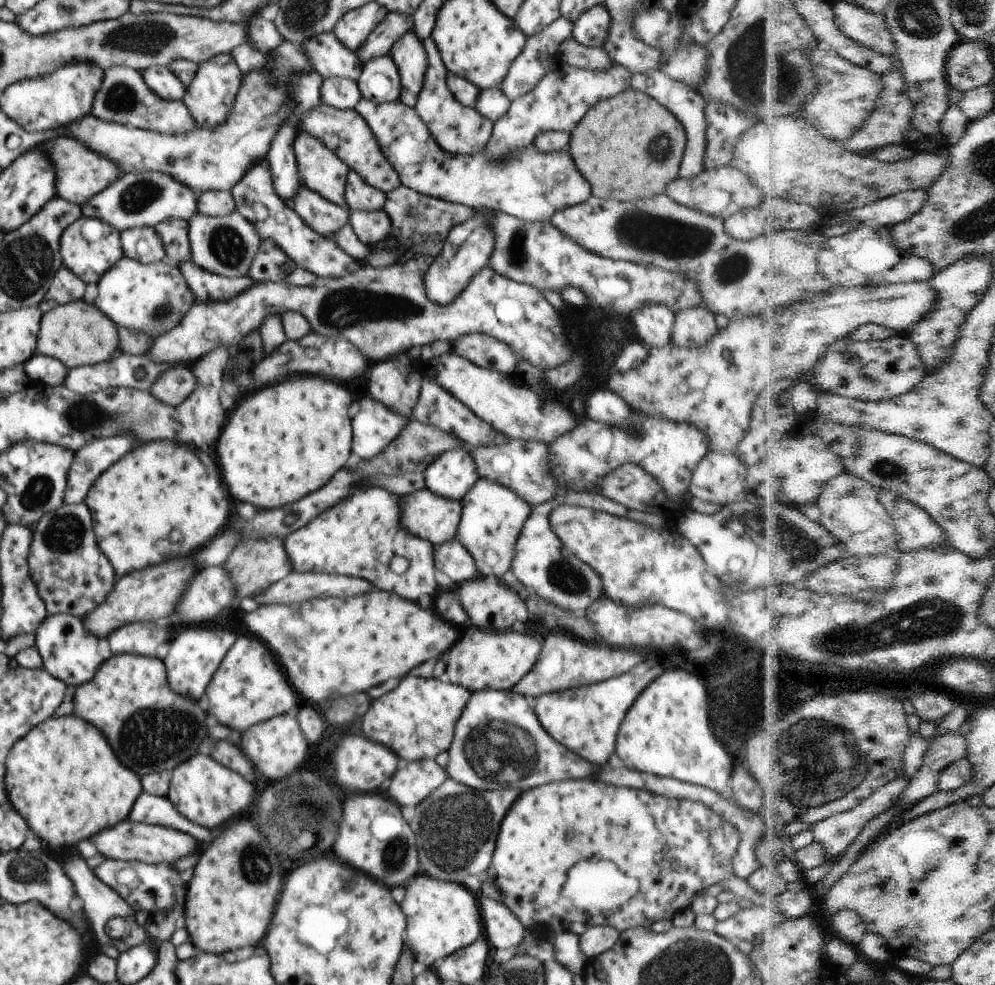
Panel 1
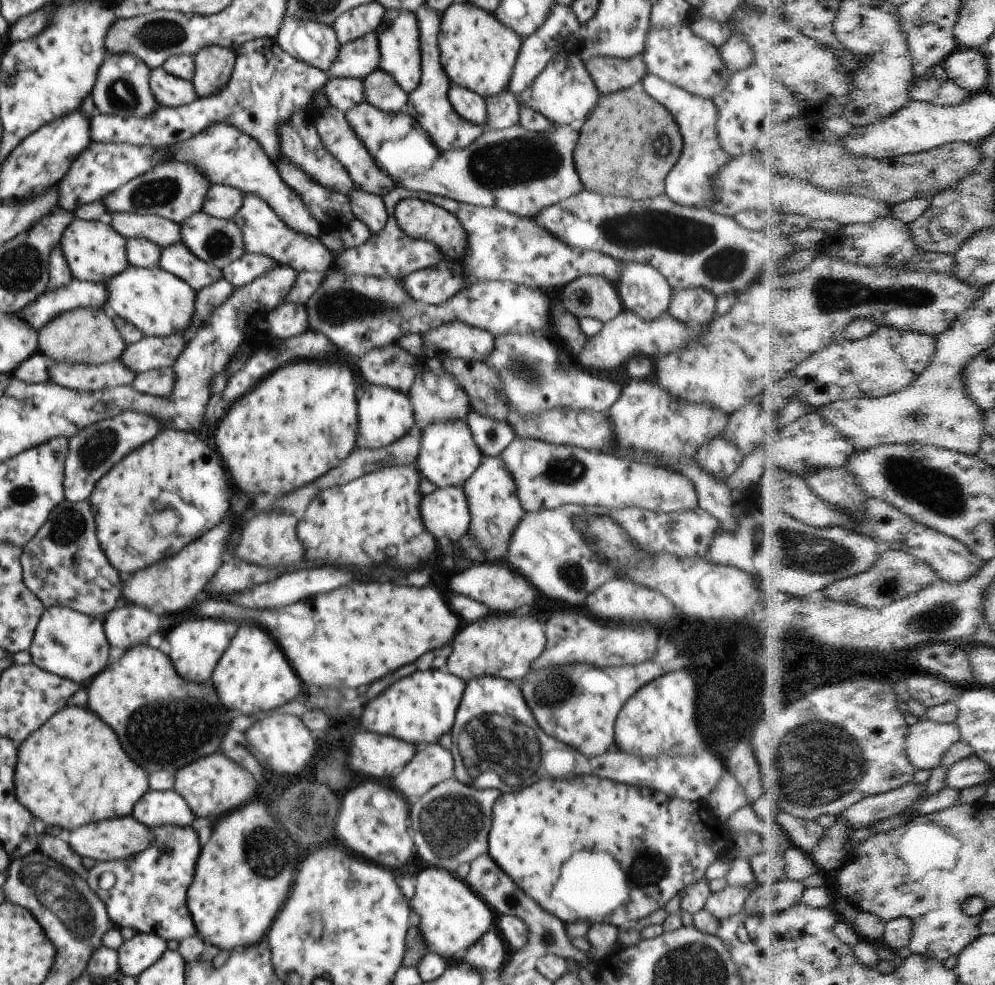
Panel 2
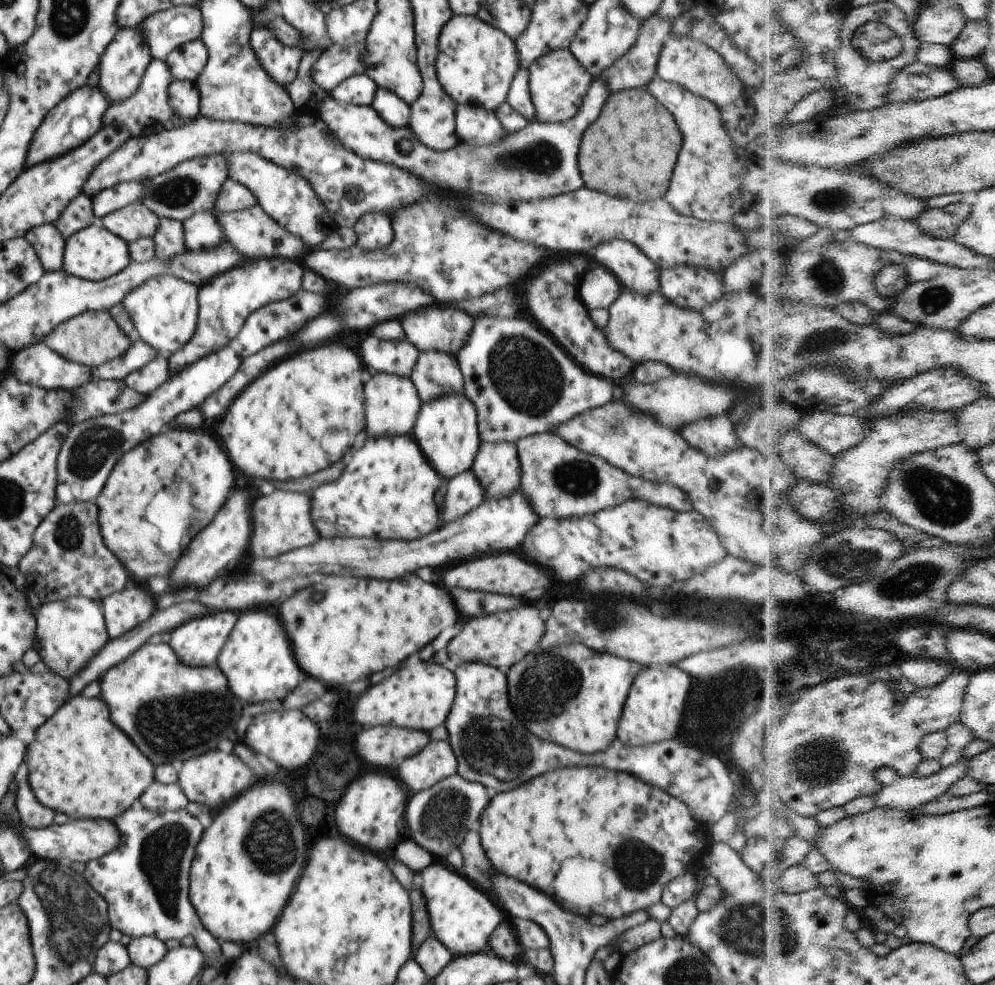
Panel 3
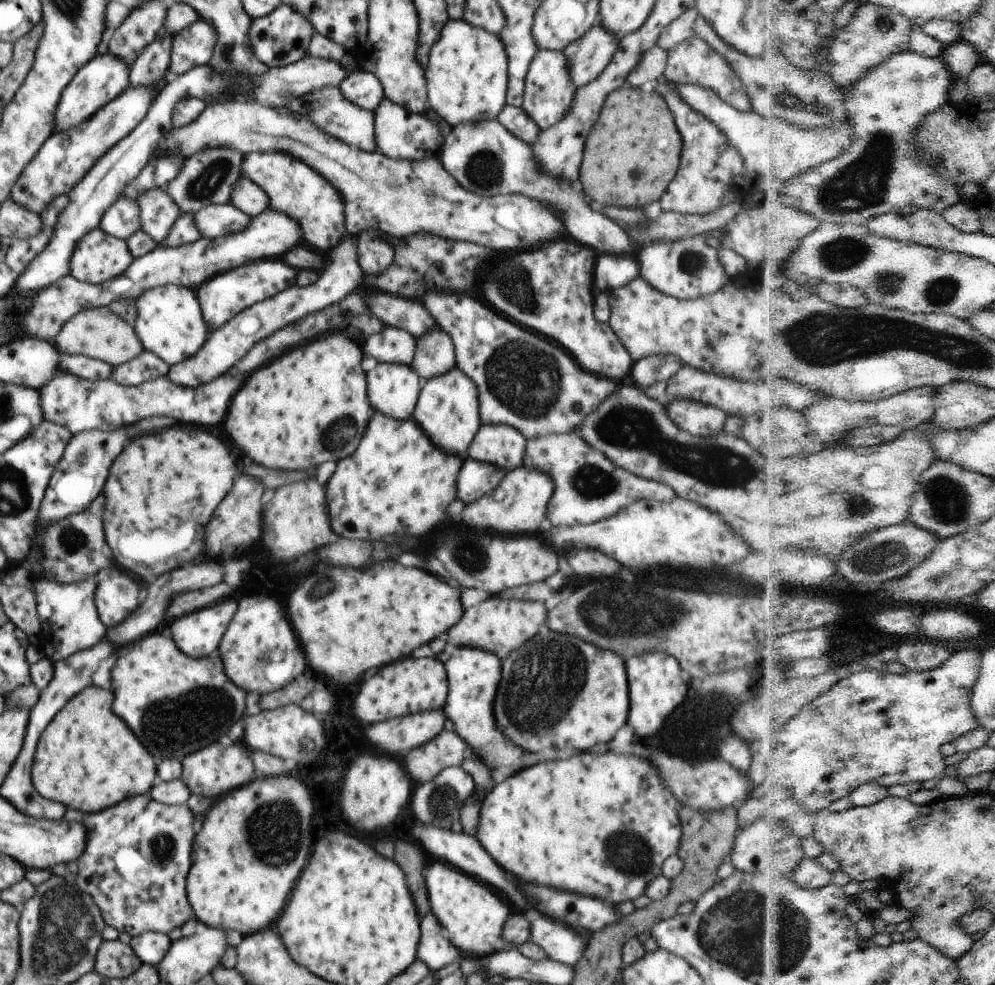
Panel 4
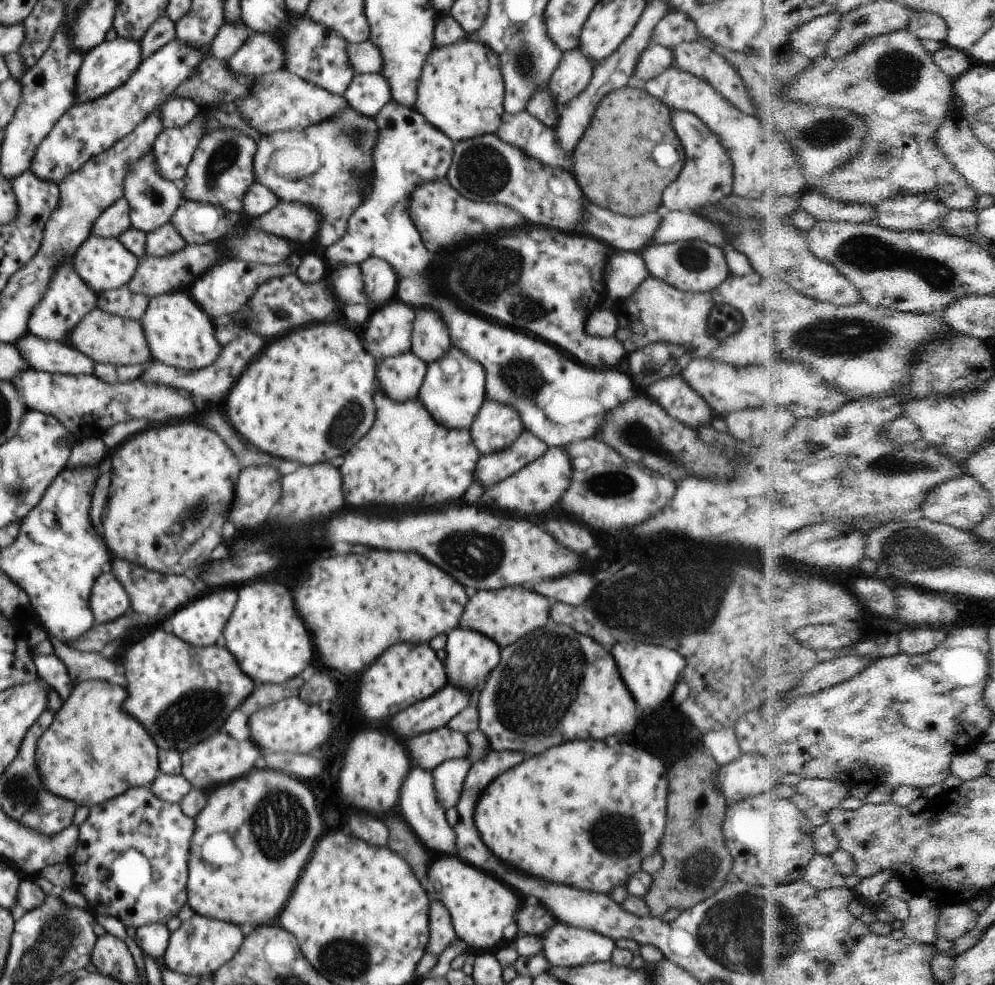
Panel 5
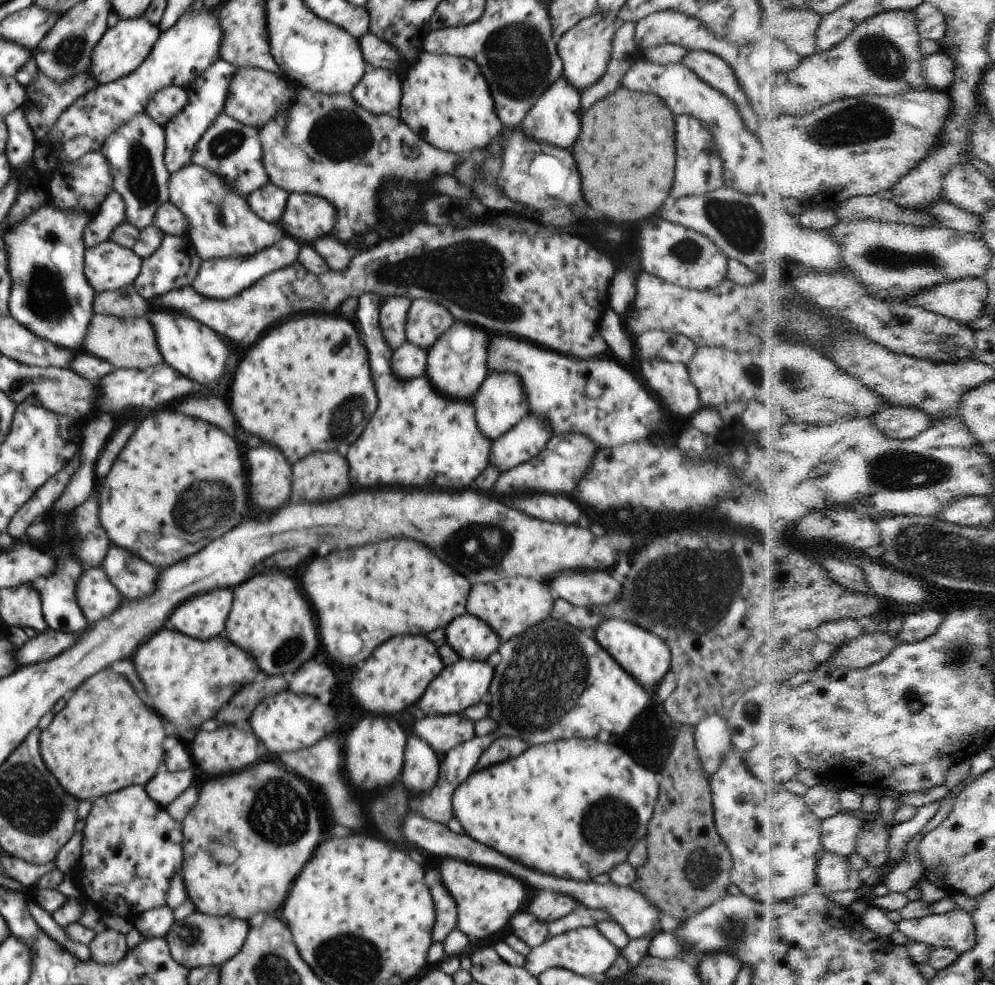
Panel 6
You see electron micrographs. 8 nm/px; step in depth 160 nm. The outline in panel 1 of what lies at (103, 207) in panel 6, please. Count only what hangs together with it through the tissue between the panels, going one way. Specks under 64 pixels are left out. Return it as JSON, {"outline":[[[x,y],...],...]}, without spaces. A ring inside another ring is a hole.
{"outline":[[[166,219],[159,222],[154,228],[163,242],[167,254],[166,260],[174,265],[178,262],[191,260],[188,221]]]}

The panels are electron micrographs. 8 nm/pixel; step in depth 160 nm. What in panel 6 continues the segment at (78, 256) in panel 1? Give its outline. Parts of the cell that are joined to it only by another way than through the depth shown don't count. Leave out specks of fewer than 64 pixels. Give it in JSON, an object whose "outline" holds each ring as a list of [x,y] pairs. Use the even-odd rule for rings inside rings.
{"outline":[[[109,239],[86,249],[84,272],[96,293],[115,291],[133,284],[142,261],[132,249]]]}

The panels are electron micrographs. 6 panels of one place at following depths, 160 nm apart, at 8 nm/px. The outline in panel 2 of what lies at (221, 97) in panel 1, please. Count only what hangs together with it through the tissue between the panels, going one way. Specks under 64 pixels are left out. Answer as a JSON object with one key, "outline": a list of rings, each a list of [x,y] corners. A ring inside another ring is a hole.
{"outline":[[[226,47],[203,48],[195,57],[195,73],[190,81],[200,98],[219,93],[230,80],[235,67],[236,51]]]}

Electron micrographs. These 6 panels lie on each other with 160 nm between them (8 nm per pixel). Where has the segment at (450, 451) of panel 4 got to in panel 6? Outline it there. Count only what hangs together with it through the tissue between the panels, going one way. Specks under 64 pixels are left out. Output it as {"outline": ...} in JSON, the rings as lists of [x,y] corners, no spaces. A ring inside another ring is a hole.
{"outline":[[[455,320],[427,351],[427,369],[424,375],[432,384],[432,388],[454,400],[470,400],[479,391],[489,372],[488,343],[488,334],[484,336],[482,328],[472,328],[469,323]]]}

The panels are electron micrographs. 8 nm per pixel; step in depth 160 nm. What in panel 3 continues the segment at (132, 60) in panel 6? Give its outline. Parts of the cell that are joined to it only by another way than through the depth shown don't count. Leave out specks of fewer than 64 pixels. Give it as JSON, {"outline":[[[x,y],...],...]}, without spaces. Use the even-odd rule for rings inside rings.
{"outline":[[[87,84],[61,100],[52,108],[32,137],[31,146],[25,156],[24,170],[34,168],[40,163],[49,163],[52,159],[81,147],[103,127],[102,117],[108,107],[108,101],[99,87],[89,88]]]}

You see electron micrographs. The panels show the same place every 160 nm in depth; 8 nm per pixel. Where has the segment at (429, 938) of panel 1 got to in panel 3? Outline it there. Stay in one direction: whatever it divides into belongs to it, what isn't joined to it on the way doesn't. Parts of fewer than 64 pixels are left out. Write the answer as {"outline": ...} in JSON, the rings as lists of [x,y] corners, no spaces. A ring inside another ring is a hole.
{"outline":[[[436,859],[430,866],[421,870],[417,874],[417,880],[427,904],[432,935],[454,957],[487,952],[488,939],[503,920],[502,912],[490,894],[440,859]]]}

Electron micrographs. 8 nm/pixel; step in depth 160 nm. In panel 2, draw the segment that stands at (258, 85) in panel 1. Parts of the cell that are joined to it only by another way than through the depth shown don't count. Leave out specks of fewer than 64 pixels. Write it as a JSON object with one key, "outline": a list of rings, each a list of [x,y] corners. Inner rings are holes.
{"outline":[[[212,123],[206,130],[202,130],[196,136],[185,141],[166,146],[169,153],[168,161],[176,161],[193,165],[200,171],[212,185],[228,185],[243,193],[254,193],[261,196],[269,205],[270,208],[288,225],[301,233],[318,237],[322,226],[320,226],[317,218],[307,209],[307,206],[302,202],[302,199],[282,180],[278,169],[266,156],[266,152],[262,150],[260,144],[256,144],[256,140],[252,136],[248,136],[246,132],[238,132],[238,128],[230,126],[230,124]]]}

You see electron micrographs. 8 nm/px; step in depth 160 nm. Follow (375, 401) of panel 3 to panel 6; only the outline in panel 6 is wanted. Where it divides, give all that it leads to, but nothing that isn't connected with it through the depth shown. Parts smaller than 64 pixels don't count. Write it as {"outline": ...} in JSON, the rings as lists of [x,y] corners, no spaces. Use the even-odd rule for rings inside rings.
{"outline":[[[404,342],[393,351],[391,367],[392,372],[402,380],[421,377],[427,369],[427,350],[422,350],[411,342]]]}

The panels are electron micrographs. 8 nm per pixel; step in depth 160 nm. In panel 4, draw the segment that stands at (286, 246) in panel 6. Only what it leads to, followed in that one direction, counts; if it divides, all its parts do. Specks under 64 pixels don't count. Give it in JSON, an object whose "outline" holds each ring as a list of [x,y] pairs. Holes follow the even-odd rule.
{"outline":[[[281,259],[252,262],[252,264],[246,264],[229,271],[225,270],[223,273],[203,282],[196,288],[195,293],[199,300],[204,322],[209,327],[209,334],[216,328],[225,325],[239,312],[257,302],[274,296],[274,294],[278,294],[278,292],[282,292],[282,290],[286,290],[294,282],[296,282],[296,270],[290,268]],[[240,278],[244,278],[242,284],[240,284]]]}

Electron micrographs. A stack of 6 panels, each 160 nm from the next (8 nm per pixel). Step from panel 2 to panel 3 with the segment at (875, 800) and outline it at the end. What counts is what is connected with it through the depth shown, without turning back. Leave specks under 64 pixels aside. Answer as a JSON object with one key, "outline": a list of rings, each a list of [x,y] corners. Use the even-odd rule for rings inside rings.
{"outline":[[[963,757],[958,760],[955,765],[944,767],[940,772],[929,777],[918,777],[914,775],[913,777],[905,779],[900,778],[900,780],[896,780],[893,784],[887,785],[886,788],[877,795],[874,808],[912,811],[916,807],[924,806],[932,802],[935,798],[940,798],[943,794],[946,794],[958,780],[962,780],[964,776],[968,775],[971,760],[972,759]]]}

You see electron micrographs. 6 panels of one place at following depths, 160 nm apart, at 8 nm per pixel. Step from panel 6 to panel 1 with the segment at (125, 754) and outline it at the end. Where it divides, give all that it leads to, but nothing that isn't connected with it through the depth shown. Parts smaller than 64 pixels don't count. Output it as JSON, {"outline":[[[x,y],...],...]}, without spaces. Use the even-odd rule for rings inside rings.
{"outline":[[[74,714],[52,716],[32,728],[24,738],[10,747],[3,763],[9,801],[16,812],[24,817],[30,832],[44,840],[52,850],[56,850],[54,854],[58,857],[61,853],[74,851],[74,846],[80,840],[90,839],[90,836],[126,819],[143,792],[140,777],[116,760],[102,732]]]}

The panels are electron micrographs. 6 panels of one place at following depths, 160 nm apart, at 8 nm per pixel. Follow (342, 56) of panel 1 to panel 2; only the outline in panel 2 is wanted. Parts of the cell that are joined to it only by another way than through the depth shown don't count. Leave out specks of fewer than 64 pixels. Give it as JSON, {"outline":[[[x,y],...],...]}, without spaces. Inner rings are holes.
{"outline":[[[286,16],[275,39],[290,56],[324,72],[338,58],[340,42],[331,25]]]}

